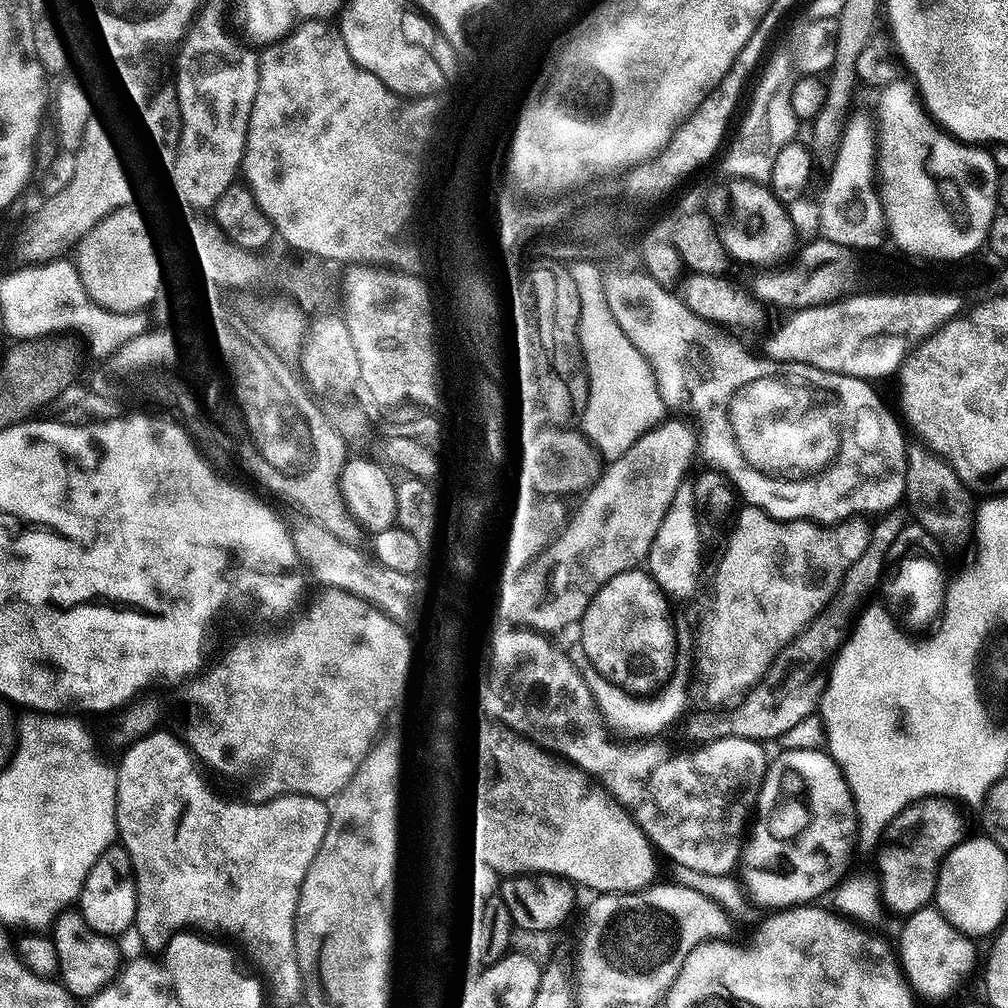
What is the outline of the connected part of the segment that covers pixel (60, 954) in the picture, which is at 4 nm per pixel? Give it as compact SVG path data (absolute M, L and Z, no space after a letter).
M68 910L55 917L51 925L50 939L57 956L57 969L59 983L64 985L69 997L84 996L92 997L104 987L106 981L117 971L118 956L116 948L111 939L106 936L99 936L80 917L79 911Z

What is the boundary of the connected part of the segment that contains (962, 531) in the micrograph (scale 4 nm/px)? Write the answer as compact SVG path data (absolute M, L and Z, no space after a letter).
M908 444L908 466L904 495L910 505L915 523L925 528L937 541L960 540L974 528L974 499L969 485L963 484L943 456L932 451L927 444L923 448L913 448Z

